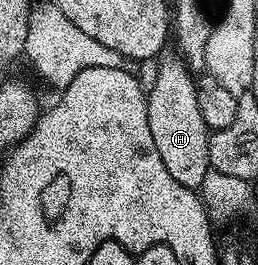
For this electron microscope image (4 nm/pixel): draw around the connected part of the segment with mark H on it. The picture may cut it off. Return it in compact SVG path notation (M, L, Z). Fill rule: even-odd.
M164 55L158 61L155 80L148 87L146 98L147 118L160 159L179 184L198 189L211 167L209 164L209 135L203 116L200 115L196 79L178 55Z

